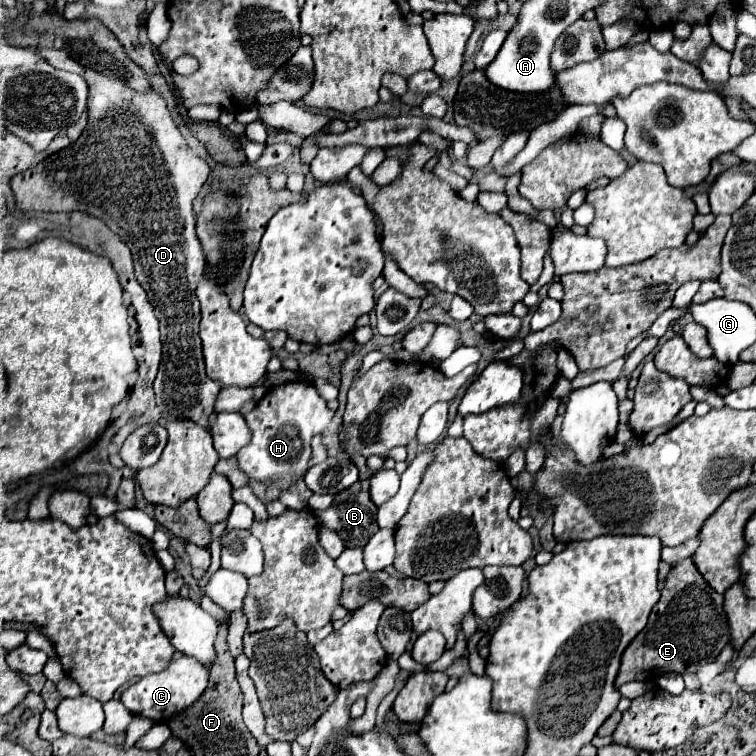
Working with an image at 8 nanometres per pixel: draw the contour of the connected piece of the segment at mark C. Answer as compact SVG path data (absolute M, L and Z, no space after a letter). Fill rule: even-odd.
M189 657L173 659L169 669L165 669L161 673L147 675L147 677L139 679L137 683L133 683L127 691L123 691L121 703L133 715L141 715L141 717L165 723L175 713L179 713L185 707L193 705L201 697L201 693L205 691L207 681L209 681L209 669L205 669L203 663L199 663L197 659L189 659Z

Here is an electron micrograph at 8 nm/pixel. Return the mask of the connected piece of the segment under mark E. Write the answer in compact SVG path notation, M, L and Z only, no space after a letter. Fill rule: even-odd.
M687 557L673 565L665 579L661 599L651 611L647 627L623 653L615 687L621 687L629 681L647 683L665 673L695 673L705 663L715 661L727 643L729 625L723 613L723 595L709 587L691 557Z

